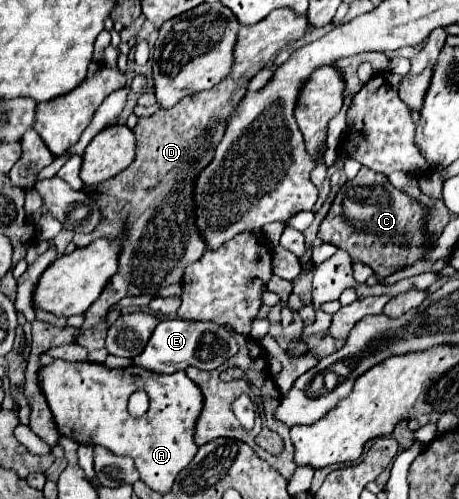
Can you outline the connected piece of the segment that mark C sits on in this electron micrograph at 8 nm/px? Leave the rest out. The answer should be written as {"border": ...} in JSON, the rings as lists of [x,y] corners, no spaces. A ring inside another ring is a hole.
{"border":[[[361,166],[359,174],[335,196],[317,236],[323,242],[345,250],[353,262],[371,266],[379,278],[387,278],[415,260],[427,258],[427,254],[435,248],[435,242],[431,242],[431,234],[427,232],[427,214],[429,208],[425,204],[399,192],[385,174]],[[351,202],[357,204],[351,206]]]}

